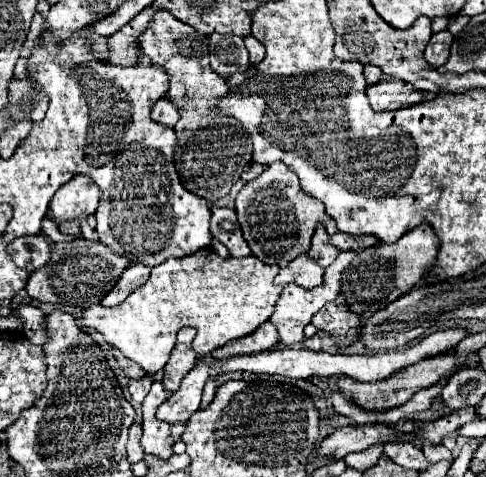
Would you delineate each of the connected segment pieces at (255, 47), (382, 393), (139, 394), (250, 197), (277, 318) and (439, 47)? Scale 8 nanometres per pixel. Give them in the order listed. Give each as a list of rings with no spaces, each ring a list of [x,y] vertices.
[[[248,35],[246,39],[246,47],[248,47],[248,51],[250,51],[250,63],[252,65],[256,65],[256,63],[260,63],[262,61],[262,57],[264,57],[264,45],[260,43],[260,41],[256,41],[252,35]]]
[[[442,353],[442,355],[436,355],[436,357],[422,359],[418,365],[402,369],[396,375],[392,375],[388,379],[382,379],[382,381],[376,381],[376,383],[358,383],[352,377],[342,377],[338,381],[338,389],[340,389],[340,393],[344,395],[346,401],[358,405],[360,409],[378,413],[378,411],[386,411],[386,409],[404,405],[414,393],[418,393],[420,389],[436,385],[442,375],[446,375],[446,373],[450,373],[454,369],[456,369],[456,355],[454,353]]]
[[[144,375],[142,379],[138,381],[130,381],[128,389],[130,389],[130,395],[134,401],[144,401],[146,393],[150,391],[150,385],[152,385],[152,377],[150,375]]]
[[[280,161],[268,165],[262,175],[242,187],[236,197],[236,213],[252,255],[268,265],[286,267],[294,257],[308,253],[318,223],[326,225],[330,236],[339,232],[335,221],[326,215],[322,201],[306,195],[294,171]]]
[[[344,251],[336,257],[336,261],[326,267],[326,273],[324,273],[324,281],[318,287],[314,289],[302,289],[302,287],[296,287],[296,285],[286,285],[280,293],[280,299],[276,301],[276,309],[270,317],[270,321],[278,327],[278,333],[280,333],[280,345],[278,349],[286,349],[286,347],[294,347],[298,343],[304,341],[304,327],[312,321],[312,317],[326,305],[326,303],[332,303],[338,293],[340,293],[340,277],[342,277],[342,271],[350,265],[350,261],[356,257],[354,251]]]
[[[446,29],[446,31],[440,31],[440,33],[434,33],[426,47],[426,61],[432,65],[432,67],[440,67],[448,61],[450,57],[450,45],[452,45],[452,33]]]

